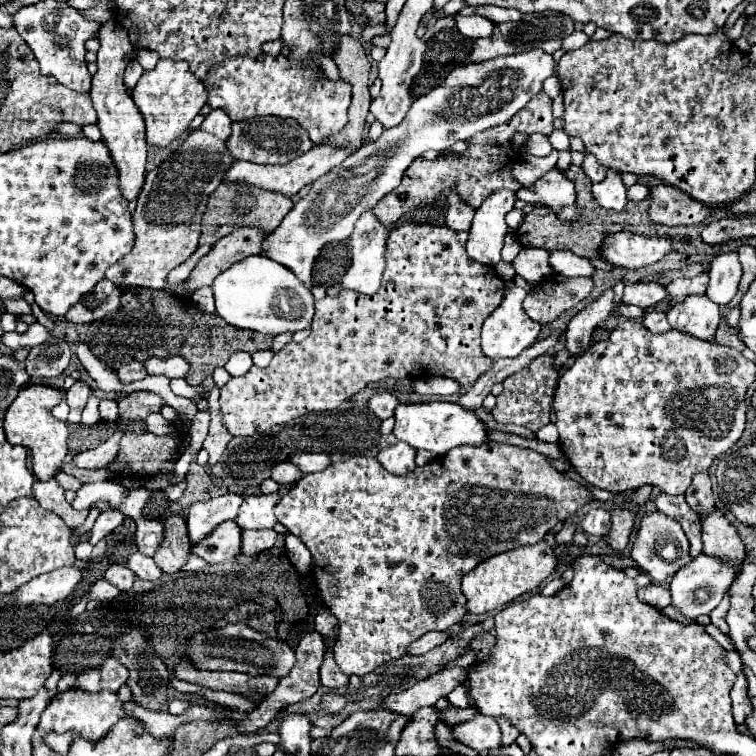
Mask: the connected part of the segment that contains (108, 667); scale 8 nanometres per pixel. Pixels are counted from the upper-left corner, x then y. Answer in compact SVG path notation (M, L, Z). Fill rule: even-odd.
M107 657L101 665L101 687L117 691L127 681L127 669L113 657Z

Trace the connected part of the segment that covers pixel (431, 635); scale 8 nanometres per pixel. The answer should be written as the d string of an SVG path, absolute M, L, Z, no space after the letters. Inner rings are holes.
M429 631L429 633L425 633L423 637L419 637L417 641L411 643L409 655L423 655L423 653L431 651L433 647L445 643L449 637L451 637L451 633L445 633L445 631L443 633L441 631Z

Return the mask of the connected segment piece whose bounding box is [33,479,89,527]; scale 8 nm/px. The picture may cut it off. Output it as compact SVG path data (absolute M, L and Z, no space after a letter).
M49 479L49 481L35 481L33 483L33 497L37 499L37 503L43 507L43 509L49 509L53 511L55 515L59 515L67 527L79 527L85 517L87 517L87 509L85 511L75 511L67 501L65 501L65 495L63 495L63 487L55 481L55 479Z

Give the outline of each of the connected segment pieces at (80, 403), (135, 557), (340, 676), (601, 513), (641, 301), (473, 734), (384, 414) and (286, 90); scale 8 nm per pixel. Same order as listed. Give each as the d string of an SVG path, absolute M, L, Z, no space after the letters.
M77 381L71 389L65 391L65 401L67 401L69 409L71 409L69 417L67 417L69 423L79 423L81 421L81 411L83 411L83 407L87 403L89 393L91 393L91 389L87 385L83 385L81 381Z
M133 553L127 559L127 567L139 577L139 579L157 579L161 577L161 569L155 565L155 561L143 553Z
M329 649L325 653L323 665L321 665L321 685L325 687L345 687L349 677L337 669L337 663L333 659L333 651Z
M591 509L583 519L581 519L581 529L587 535L599 535L603 537L611 529L611 517L605 509Z
M631 283L631 285L625 285L623 303L647 309L661 303L665 297L667 297L667 291L659 283Z
M475 715L469 721L455 725L451 733L459 743L473 747L479 753L499 747L499 741L501 741L501 731L499 731L497 721L485 715Z
M375 393L371 399L369 399L369 411L371 413L375 413L375 417L377 419L389 419L391 415L393 415L393 411L395 411L395 407L397 407L397 399L395 399L395 395L391 395L391 393Z
M285 55L261 57L231 57L223 65L213 67L203 81L211 109L223 109L231 121L245 121L263 115L295 119L309 133L313 145L325 143L339 133L347 123L347 109L351 105L351 87L347 81L327 79L319 67L299 65Z

